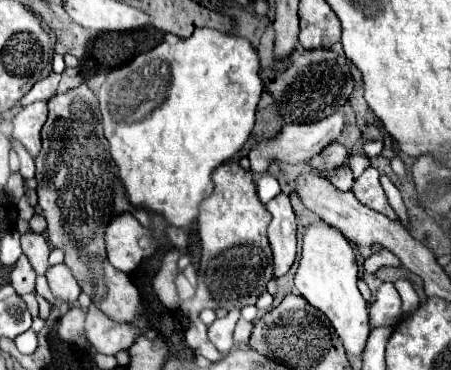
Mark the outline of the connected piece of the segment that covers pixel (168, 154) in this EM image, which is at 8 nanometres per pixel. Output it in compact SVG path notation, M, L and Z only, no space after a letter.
M197 28L193 36L179 40L177 44L169 44L163 42L157 48L139 54L129 66L123 66L119 70L109 72L105 84L99 90L99 104L101 104L101 114L103 114L103 128L105 128L105 136L109 140L111 146L111 156L119 166L119 174L121 180L125 182L127 194L129 194L129 202L137 208L149 208L157 214L161 214L171 226L179 226L179 228L187 228L195 218L197 218L197 208L201 204L201 200L205 200L211 192L213 192L213 182L211 182L211 172L221 166L223 162L231 160L235 154L241 152L241 148L245 146L245 142L251 136L253 124L255 124L255 108L257 102L261 98L263 92L263 82L259 78L261 66L259 66L259 56L257 50L251 46L249 40L235 36L235 34L225 34L219 30L211 30L211 28Z

